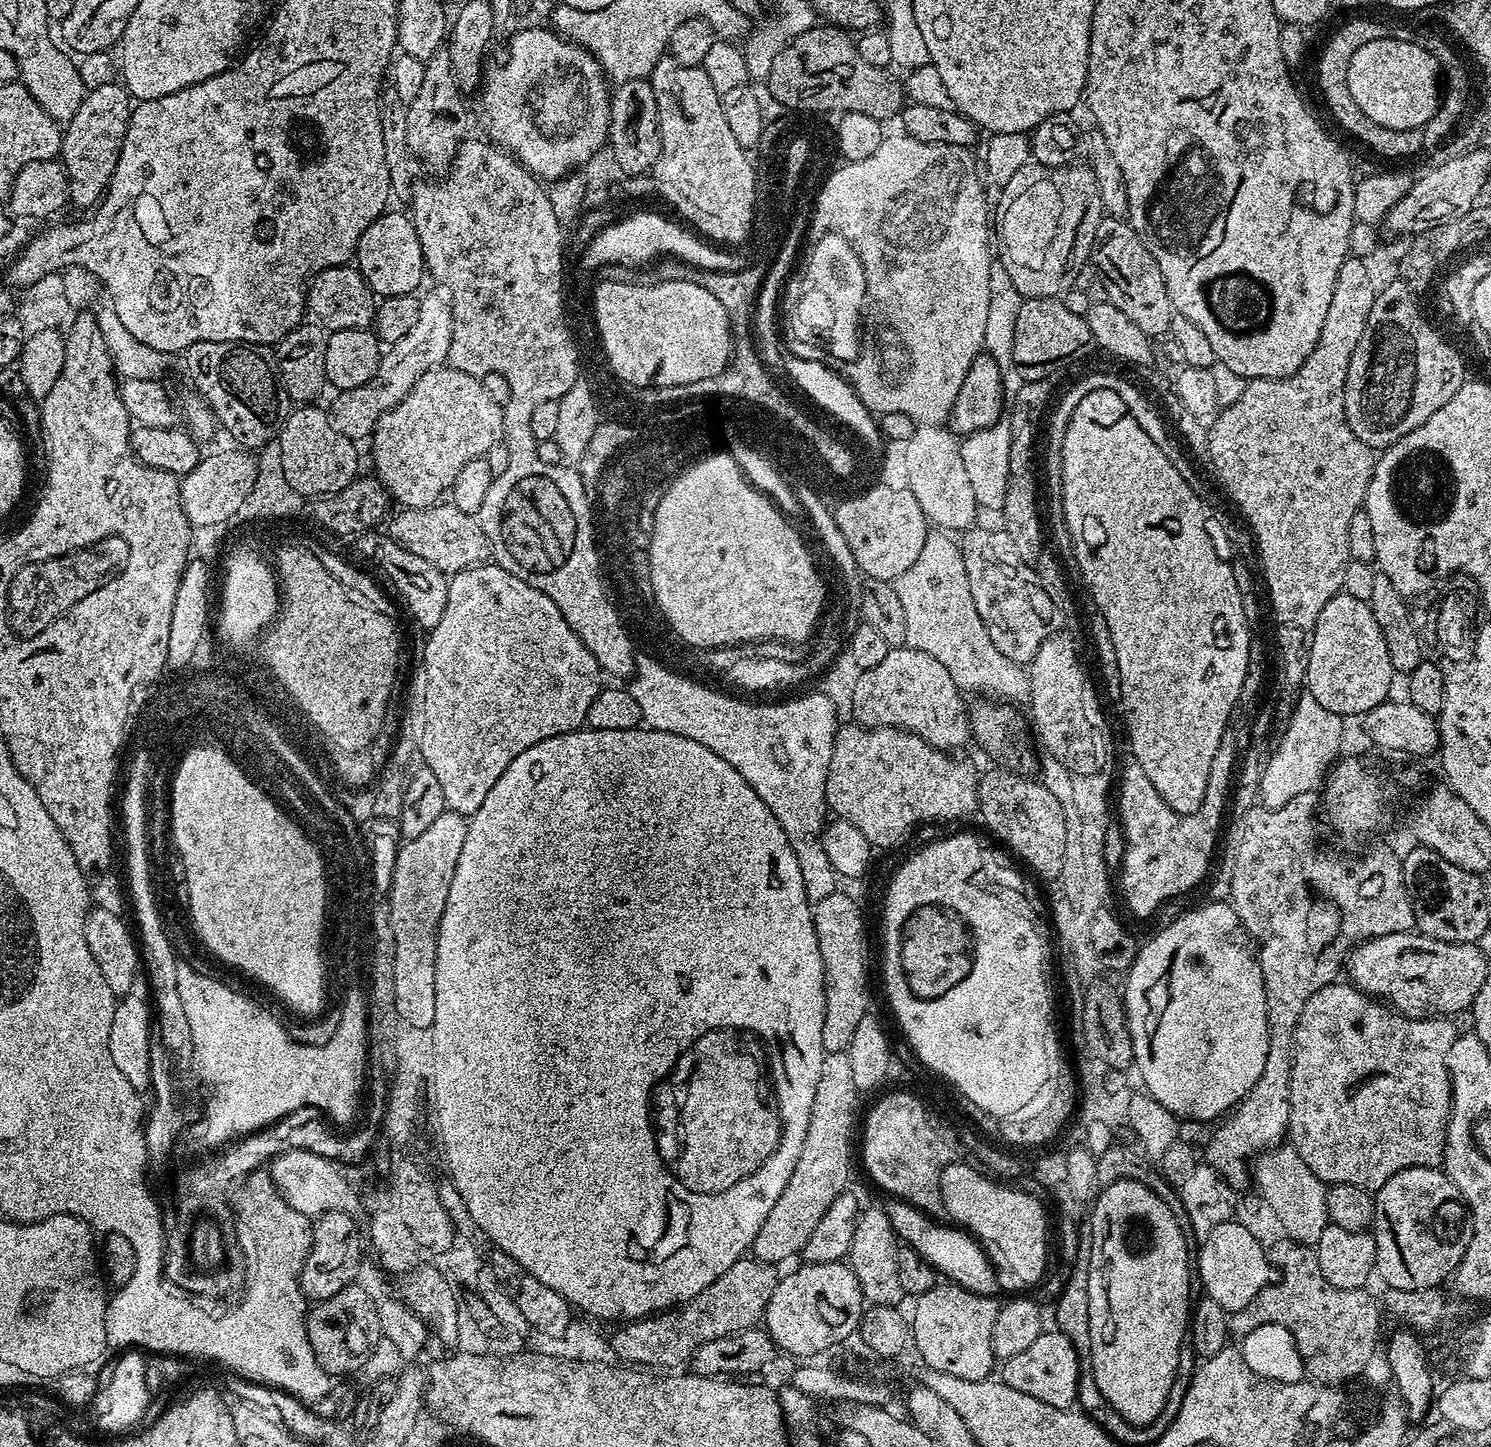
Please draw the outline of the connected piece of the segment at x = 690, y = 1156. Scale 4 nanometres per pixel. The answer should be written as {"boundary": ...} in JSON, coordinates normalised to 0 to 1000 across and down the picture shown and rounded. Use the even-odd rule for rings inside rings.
{"boundary":[[[478,708],[478,710],[472,710],[469,716],[464,716],[464,719],[453,727],[453,733],[448,735],[448,741],[443,741],[443,744],[437,746],[437,752],[435,752],[432,771],[435,771],[437,796],[440,796],[443,807],[448,810],[448,815],[456,818],[461,827],[475,827],[475,829],[488,827],[491,821],[496,821],[499,815],[502,815],[503,811],[506,811],[522,792],[523,771],[520,768],[516,741],[510,725],[504,721],[504,713],[499,710],[499,708]]]}

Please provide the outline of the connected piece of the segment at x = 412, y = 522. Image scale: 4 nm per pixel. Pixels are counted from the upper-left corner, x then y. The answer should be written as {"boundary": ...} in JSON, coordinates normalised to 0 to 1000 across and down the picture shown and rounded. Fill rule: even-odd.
{"boundary":[[[302,347],[290,348],[287,351],[272,351],[262,355],[260,360],[260,370],[263,371],[275,383],[280,383],[288,391],[302,399],[305,395],[317,393],[319,390],[327,388],[329,384],[327,372],[319,357],[307,352]],[[268,353],[268,354],[266,354]],[[263,359],[263,360],[262,360]]]}

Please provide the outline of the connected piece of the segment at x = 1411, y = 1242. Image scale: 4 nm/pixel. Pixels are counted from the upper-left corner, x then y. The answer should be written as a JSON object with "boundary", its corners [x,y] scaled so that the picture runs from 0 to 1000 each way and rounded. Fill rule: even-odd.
{"boundary":[[[965,806],[962,807],[944,807],[930,820],[927,820],[922,825],[923,839],[925,845],[931,848],[934,857],[924,856],[923,876],[924,882],[929,885],[931,890],[948,892],[957,890],[965,890],[968,885],[975,881],[981,872],[983,864],[986,861],[987,850],[983,849],[963,849],[967,847],[968,836],[962,836],[966,833],[967,829],[979,825],[978,820],[973,817],[973,814]]]}

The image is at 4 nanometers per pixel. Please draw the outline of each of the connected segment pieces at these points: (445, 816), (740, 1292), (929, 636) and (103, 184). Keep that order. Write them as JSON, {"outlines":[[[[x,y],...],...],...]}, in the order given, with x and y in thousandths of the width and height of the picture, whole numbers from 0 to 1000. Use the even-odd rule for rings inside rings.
{"outlines":[[[[298,560],[292,568],[285,574],[283,576],[280,576],[280,579],[277,581],[271,581],[268,585],[268,589],[264,592],[266,598],[263,600],[263,611],[262,608],[262,616],[260,618],[261,632],[259,634],[262,640],[262,647],[263,644],[263,662],[262,667],[264,669],[264,692],[268,699],[268,704],[272,706],[274,710],[286,710],[289,711],[291,706],[291,668],[292,667],[292,646],[294,645],[294,640],[296,637],[296,629],[299,629],[299,618],[302,618],[302,610],[304,610],[304,601],[307,598],[307,590],[310,590],[310,582],[313,582],[313,574],[314,573],[314,567],[309,564],[307,561]]],[[[498,869],[492,872],[484,883],[476,886],[471,894],[463,897],[459,901],[414,917],[416,918],[409,924],[410,934],[413,934],[421,944],[434,944],[437,947],[455,946],[453,945],[461,943],[465,934],[474,927],[508,917],[512,913],[516,894],[519,894],[519,889],[522,889],[523,883],[521,874],[512,874],[506,869]]],[[[644,383],[617,384],[608,397],[600,402],[600,406],[608,424],[608,447],[618,449],[618,452],[624,452],[624,455],[632,457],[645,479],[657,478],[655,480],[669,485],[689,487],[691,471],[687,462],[671,452],[664,442],[649,406],[648,391]]],[[[82,57],[69,58],[57,66],[52,76],[44,84],[40,95],[40,110],[46,118],[46,138],[49,142],[61,144],[67,140],[76,120],[76,115],[79,115],[79,106],[89,74],[90,70]]]]}

